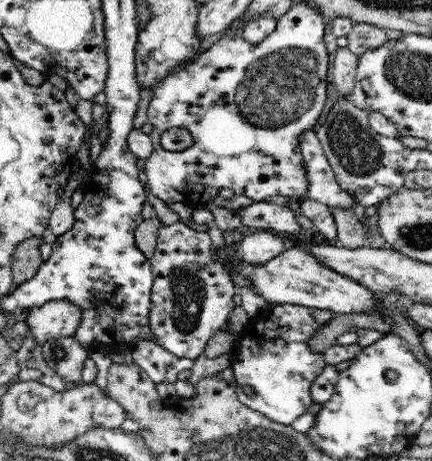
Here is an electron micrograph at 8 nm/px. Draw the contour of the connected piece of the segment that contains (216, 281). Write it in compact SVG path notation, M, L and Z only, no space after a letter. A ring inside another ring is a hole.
M177 221L172 225L162 225L159 228L154 255L150 258L154 276L151 302L149 309L149 326L152 328L153 337L157 338L154 344L161 346L167 352L179 358L192 361L205 352L208 340L217 330L226 326L229 312L235 307L236 285L231 280L231 275L226 271L220 257L216 256L212 238L206 231L195 231L187 225Z

